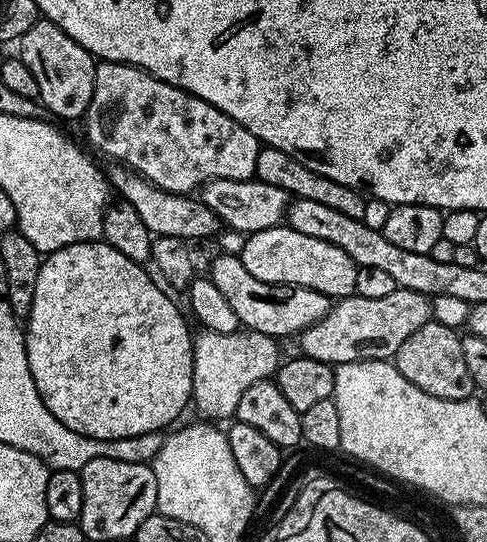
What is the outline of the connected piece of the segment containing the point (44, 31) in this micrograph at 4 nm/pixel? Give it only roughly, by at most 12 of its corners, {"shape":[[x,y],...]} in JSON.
{"shape":[[40,17],[18,40],[55,118],[83,120],[97,60]]}

